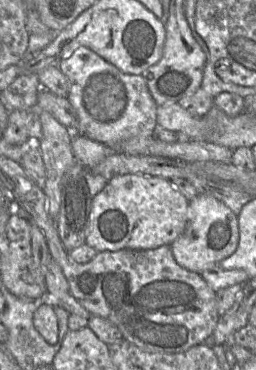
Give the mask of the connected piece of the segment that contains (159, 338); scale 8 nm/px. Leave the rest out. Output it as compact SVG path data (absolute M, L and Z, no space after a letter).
M58 232L44 234L52 258L61 266L70 293L92 315L98 315L114 323L128 342L147 352L181 353L203 343L213 335L220 319L216 308L216 292L211 289L201 274L180 266L172 253L171 245L156 249L102 251L88 263L75 262L63 246Z

